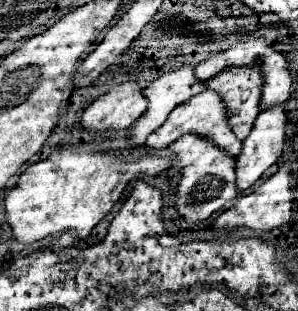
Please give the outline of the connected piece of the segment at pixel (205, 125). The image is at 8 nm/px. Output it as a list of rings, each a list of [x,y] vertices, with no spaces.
[[[205,90],[201,94],[195,94],[191,96],[191,100],[185,100],[183,104],[179,104],[171,114],[169,118],[165,120],[165,124],[161,128],[157,128],[157,132],[153,132],[149,138],[147,138],[147,146],[149,148],[167,148],[173,140],[177,140],[179,136],[187,134],[187,132],[193,132],[193,134],[201,134],[201,136],[211,136],[213,142],[225,150],[229,150],[229,154],[237,156],[241,152],[241,146],[243,142],[233,134],[231,126],[229,126],[229,110],[225,106],[225,100],[213,92],[213,90]]]

